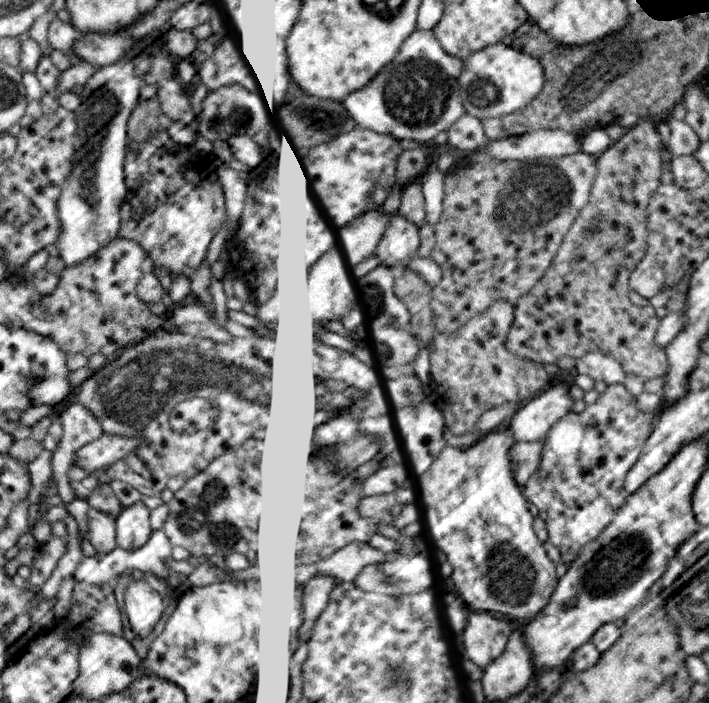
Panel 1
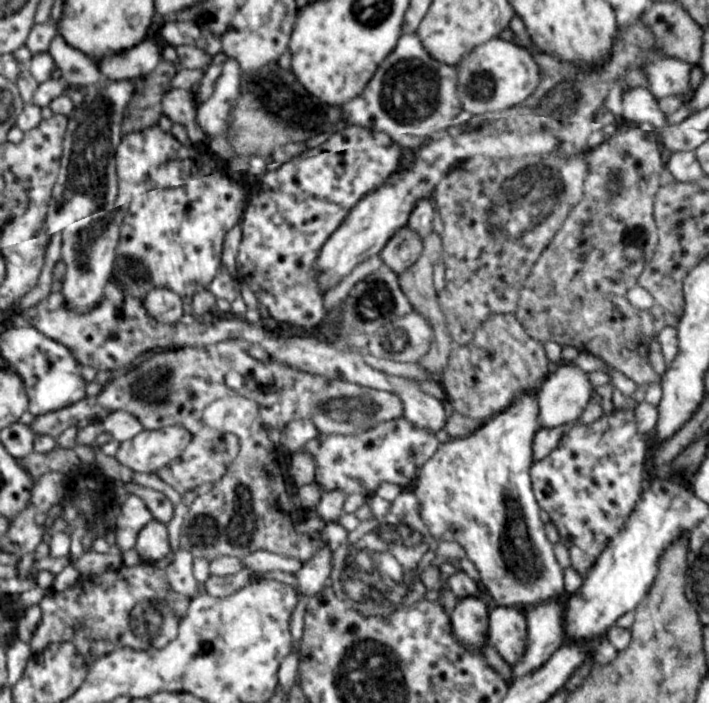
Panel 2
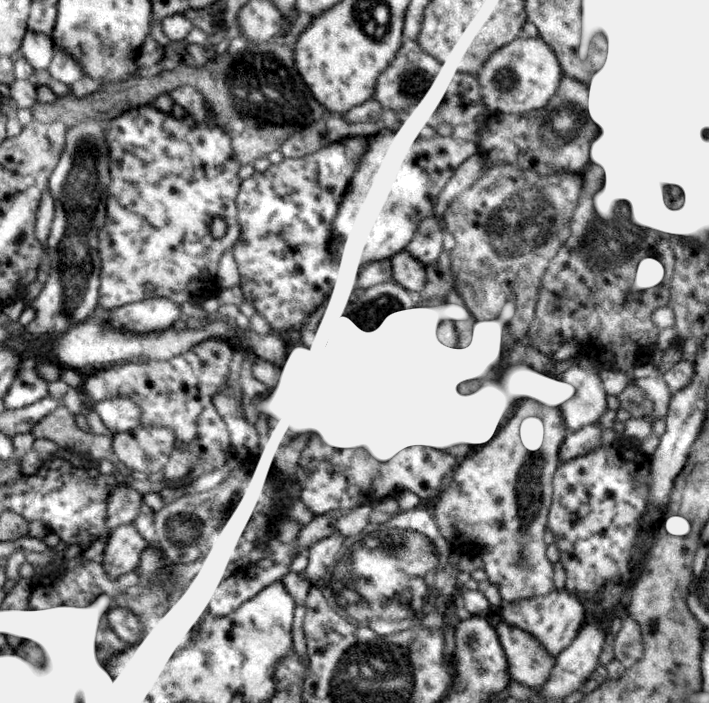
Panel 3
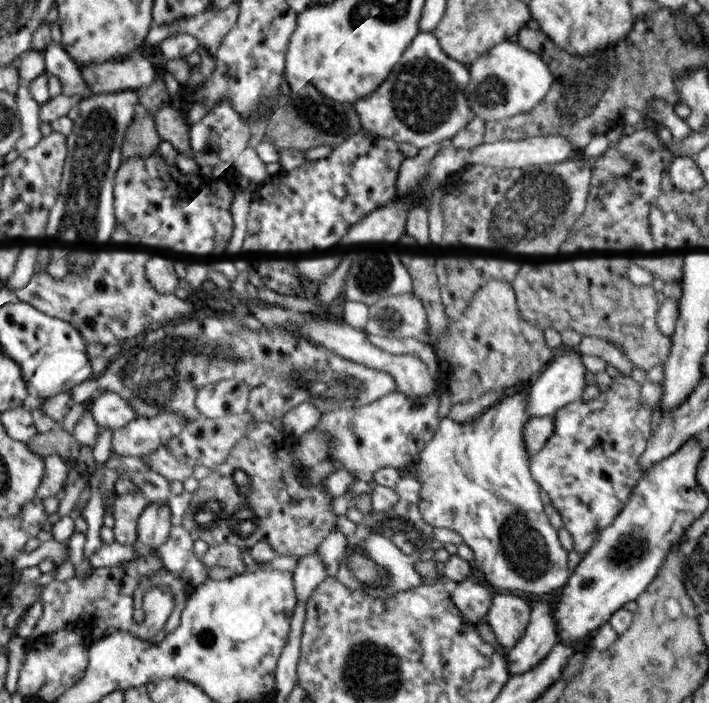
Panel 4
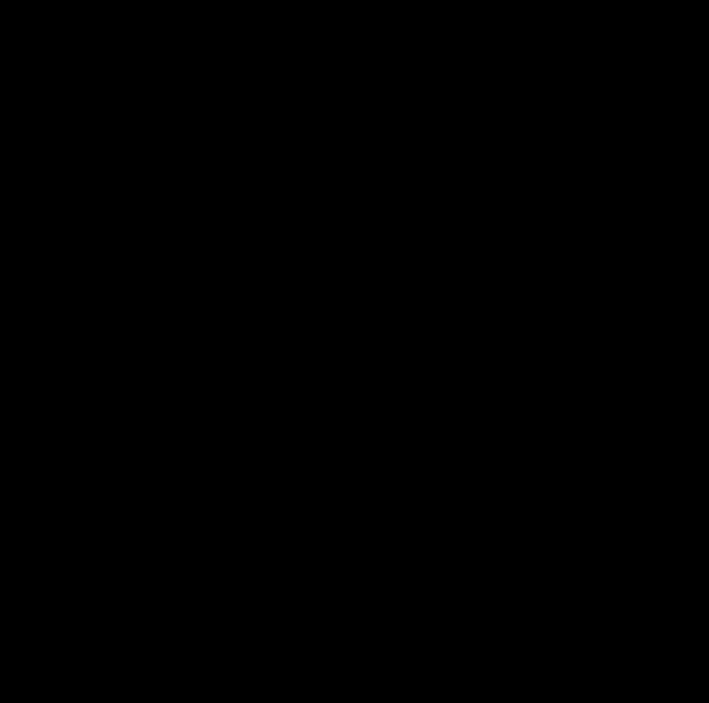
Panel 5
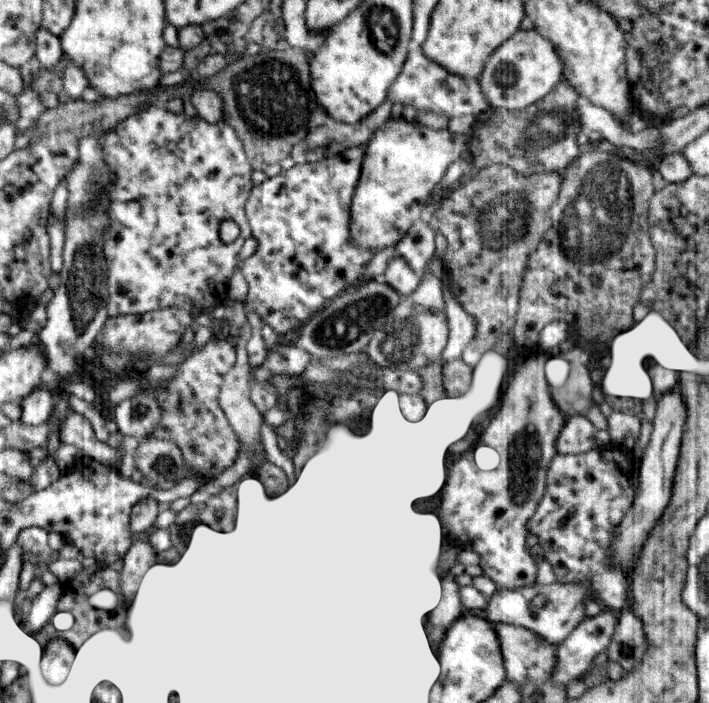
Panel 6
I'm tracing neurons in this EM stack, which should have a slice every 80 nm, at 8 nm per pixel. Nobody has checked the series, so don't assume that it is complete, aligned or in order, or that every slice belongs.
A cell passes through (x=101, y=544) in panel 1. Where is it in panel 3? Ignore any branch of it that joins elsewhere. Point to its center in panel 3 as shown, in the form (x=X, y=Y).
(x=124, y=506)

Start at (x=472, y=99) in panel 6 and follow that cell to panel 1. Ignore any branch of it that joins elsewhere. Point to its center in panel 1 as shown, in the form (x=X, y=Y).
(x=417, y=96)

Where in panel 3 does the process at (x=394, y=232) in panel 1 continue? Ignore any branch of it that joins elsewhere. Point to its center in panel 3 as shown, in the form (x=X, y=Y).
(x=408, y=273)

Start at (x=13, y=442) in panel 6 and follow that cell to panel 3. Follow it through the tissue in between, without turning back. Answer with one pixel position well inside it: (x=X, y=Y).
(x=10, y=423)

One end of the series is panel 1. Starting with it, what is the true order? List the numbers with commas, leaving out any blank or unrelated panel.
1, 4, 2, 3, 6

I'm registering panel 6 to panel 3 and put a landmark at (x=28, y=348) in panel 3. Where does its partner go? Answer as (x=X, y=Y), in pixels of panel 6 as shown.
(x=43, y=356)

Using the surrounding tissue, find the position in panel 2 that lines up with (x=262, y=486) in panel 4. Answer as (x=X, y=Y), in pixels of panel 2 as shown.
(x=261, y=500)

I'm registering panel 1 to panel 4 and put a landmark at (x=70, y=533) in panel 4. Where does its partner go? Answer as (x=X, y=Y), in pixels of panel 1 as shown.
(x=48, y=543)

